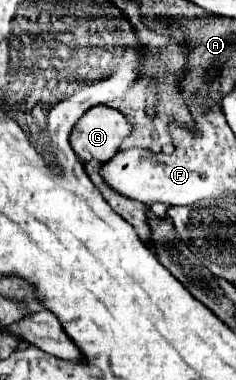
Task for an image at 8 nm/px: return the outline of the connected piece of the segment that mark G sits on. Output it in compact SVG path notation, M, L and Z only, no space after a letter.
M93 106L71 130L69 142L81 162L107 162L111 156L115 156L129 132L131 126L121 112L107 106Z

